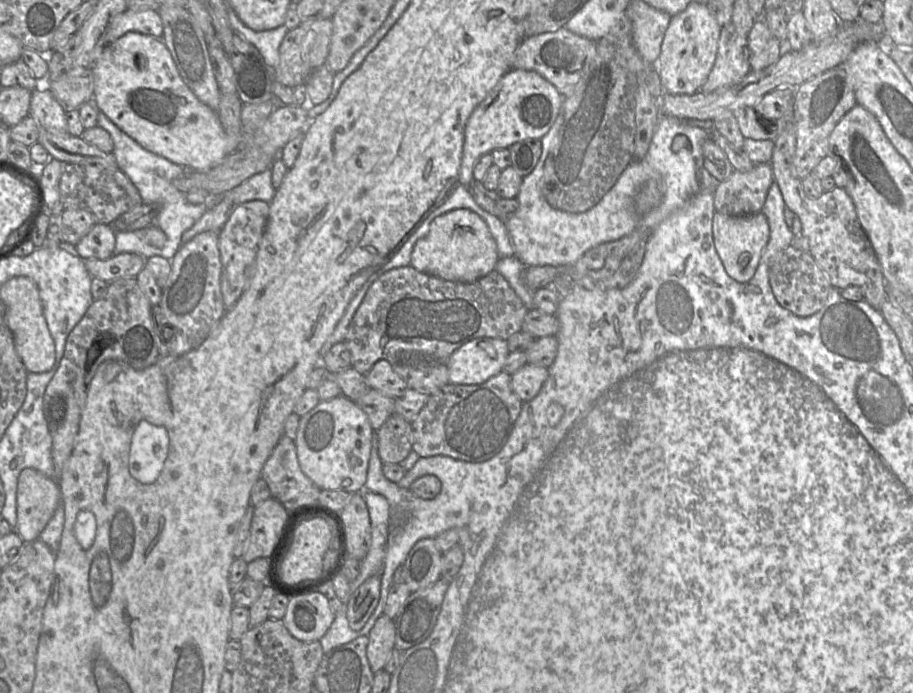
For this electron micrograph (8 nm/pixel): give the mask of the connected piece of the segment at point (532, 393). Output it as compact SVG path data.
M526 364L512 374L511 387L522 402L528 402L539 394L548 377L548 368Z

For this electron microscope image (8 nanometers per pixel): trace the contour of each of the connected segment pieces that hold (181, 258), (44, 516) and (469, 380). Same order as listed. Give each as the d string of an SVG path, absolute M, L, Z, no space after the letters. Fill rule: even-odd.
M217 232L199 233L176 252L159 303L164 319L173 327L173 337L162 343L162 353L179 356L197 348L224 316L221 270Z
M33 468L23 469L18 477L16 504L17 525L13 529L25 543L37 540L61 504L57 480Z
M481 337L454 351L448 363L450 384L482 384L499 374L510 351L507 340Z

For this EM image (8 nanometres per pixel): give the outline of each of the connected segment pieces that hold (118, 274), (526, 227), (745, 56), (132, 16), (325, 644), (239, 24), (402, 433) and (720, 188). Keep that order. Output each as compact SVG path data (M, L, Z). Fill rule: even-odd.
M120 253L108 259L89 258L84 262L93 278L110 283L120 278L136 277L145 266L145 260L136 253Z
M559 114L549 129L540 139L540 158L528 175L523 177L518 195L518 209L507 216L504 223L511 239L515 255L526 267L530 266L564 266L577 262L585 252L605 242L619 240L638 231L640 216L634 205L634 199L641 187L646 183L648 177L628 178L620 188L621 193L613 194L618 185L615 184L591 209L582 213L570 213L551 207L545 200L541 189L540 180L543 176L543 167L546 157L558 136L559 129L563 123L563 115Z
M731 22L721 27L713 67L700 91L711 93L740 83L751 71L747 37Z
M156 7L141 10L127 9L115 17L107 35L107 44L127 32L138 32L162 39L163 25Z
M346 610L335 612L335 618L326 632L326 634L319 640L324 653L329 652L333 648L349 643L361 636L368 636L371 629L374 627L376 621L380 617L375 619L368 619L364 627L355 631L349 626Z
M226 2L230 24L236 34L253 44L264 59L265 64L275 69L279 64L279 48L284 36L289 31L283 24L265 31L254 31L247 27L237 16L232 6Z
M400 415L390 416L375 433L383 464L400 464L413 450L412 424Z
M770 163L756 164L746 172L734 170L714 190L715 211L730 216L752 215L762 211L774 182Z

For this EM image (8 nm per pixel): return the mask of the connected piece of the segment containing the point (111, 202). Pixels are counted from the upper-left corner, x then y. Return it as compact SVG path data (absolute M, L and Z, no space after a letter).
M64 164L59 190L64 209L85 209L96 218L96 223L112 225L122 214L143 203L137 188L118 167L95 164Z

